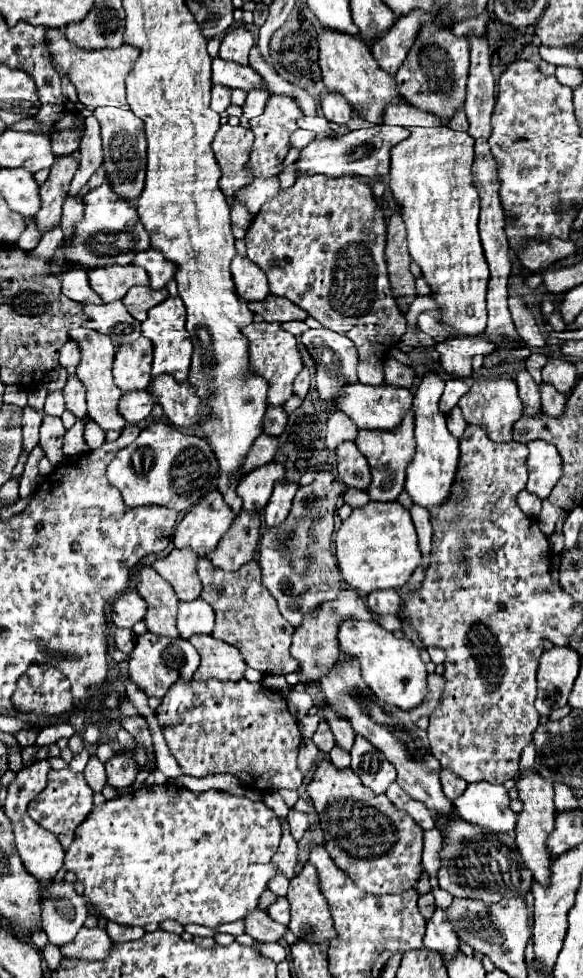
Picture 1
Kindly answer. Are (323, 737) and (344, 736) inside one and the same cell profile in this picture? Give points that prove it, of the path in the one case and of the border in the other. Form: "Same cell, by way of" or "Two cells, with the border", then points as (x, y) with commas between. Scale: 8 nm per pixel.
Two cells, with the border (321, 717), (324, 717), (327, 720), (328, 726), (331, 728), (332, 734), (334, 735), (336, 746)

